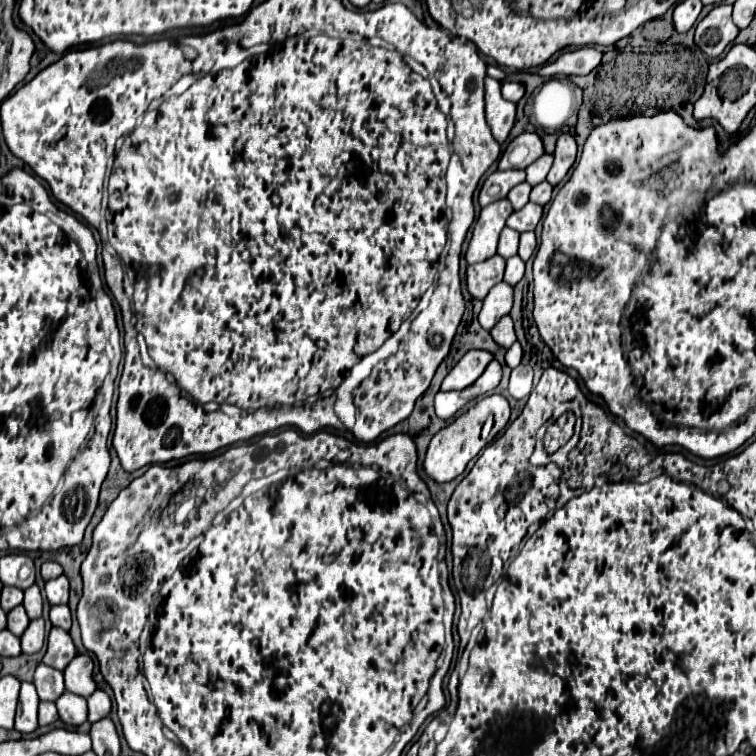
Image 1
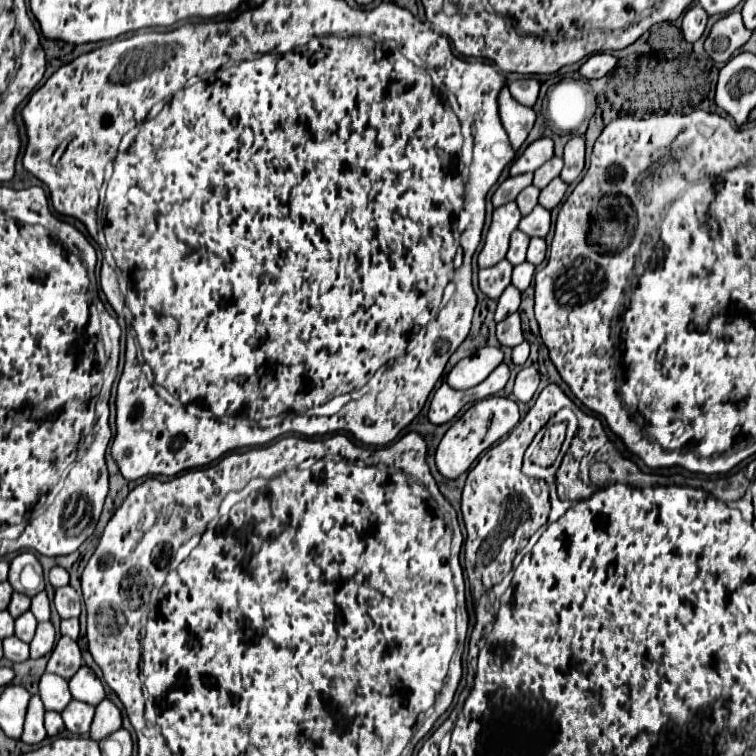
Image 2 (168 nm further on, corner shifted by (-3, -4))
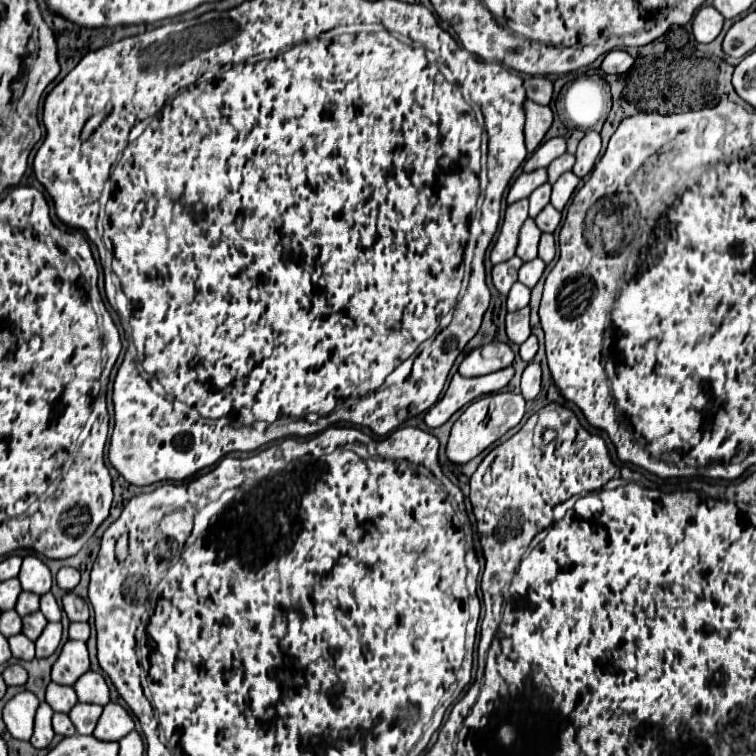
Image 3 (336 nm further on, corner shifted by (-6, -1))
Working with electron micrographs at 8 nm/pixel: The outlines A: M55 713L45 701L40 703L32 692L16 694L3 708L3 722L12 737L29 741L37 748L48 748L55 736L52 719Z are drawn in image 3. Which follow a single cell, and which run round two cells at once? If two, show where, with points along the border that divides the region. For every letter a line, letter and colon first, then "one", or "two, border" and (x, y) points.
A: two, border (40, 703), (34, 714), (34, 724), (29, 741)

